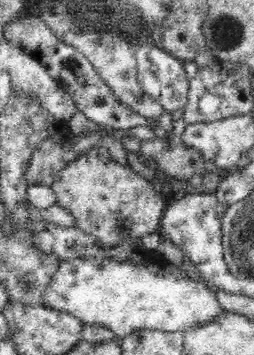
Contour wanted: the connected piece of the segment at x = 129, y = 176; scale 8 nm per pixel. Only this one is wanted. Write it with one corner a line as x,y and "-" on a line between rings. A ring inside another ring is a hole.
98,148
82,154
76,161
70,162
58,175
55,175
51,185
57,196
57,204
62,210
74,218
74,225
90,234
100,244
102,249
112,249
123,241
141,242
145,235
160,231
164,211
168,208
161,191
158,191
153,181
140,177
123,163
119,156
109,155

